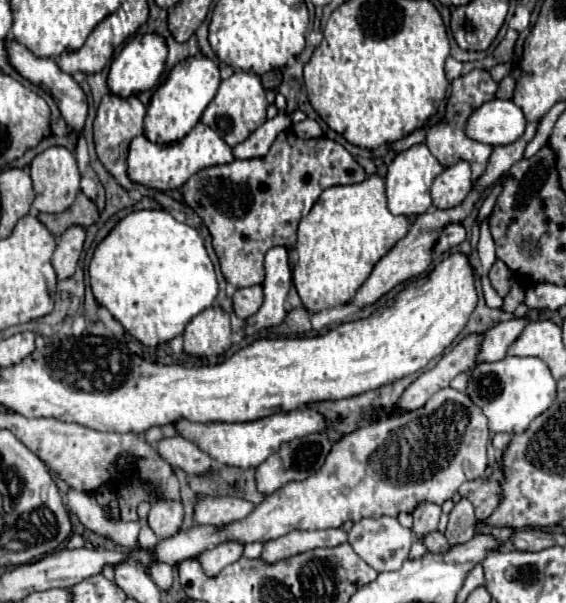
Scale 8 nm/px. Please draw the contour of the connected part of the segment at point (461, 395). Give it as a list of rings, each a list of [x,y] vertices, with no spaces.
[[[447,386],[439,394],[433,394],[419,410],[377,420],[343,436],[333,444],[325,464],[311,478],[289,482],[275,494],[269,494],[245,520],[233,522],[223,530],[193,526],[177,532],[157,544],[155,558],[179,564],[225,540],[243,544],[269,542],[291,530],[339,528],[347,520],[357,522],[365,516],[379,518],[413,512],[419,502],[443,504],[463,482],[475,480],[485,472],[487,442],[489,428],[485,414],[465,392]]]

